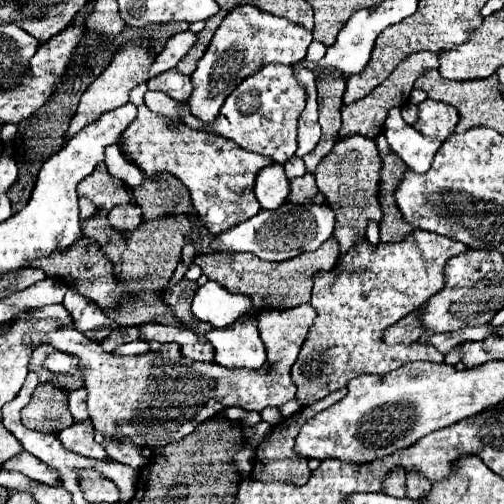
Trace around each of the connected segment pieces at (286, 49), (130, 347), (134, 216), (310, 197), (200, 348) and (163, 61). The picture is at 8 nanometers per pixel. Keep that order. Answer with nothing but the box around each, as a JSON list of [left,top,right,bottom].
[[189,5,311,121],[113,341,149,355],[109,203,141,231],[287,173,325,203],[181,343,213,361],[149,31,195,77]]

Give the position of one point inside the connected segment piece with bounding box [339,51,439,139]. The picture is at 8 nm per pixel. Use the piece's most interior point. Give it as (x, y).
(366, 117)

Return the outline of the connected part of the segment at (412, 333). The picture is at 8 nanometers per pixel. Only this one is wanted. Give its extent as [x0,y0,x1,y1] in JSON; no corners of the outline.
[385,309,425,343]

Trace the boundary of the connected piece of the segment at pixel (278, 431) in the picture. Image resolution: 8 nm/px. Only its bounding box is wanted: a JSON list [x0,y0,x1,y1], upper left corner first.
[253,391,343,485]

